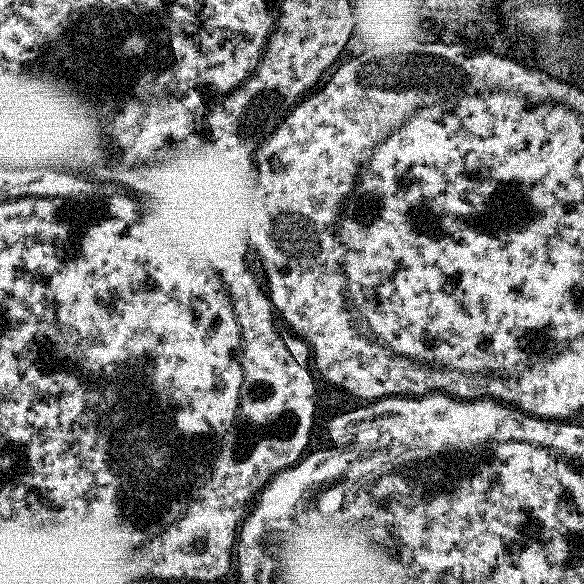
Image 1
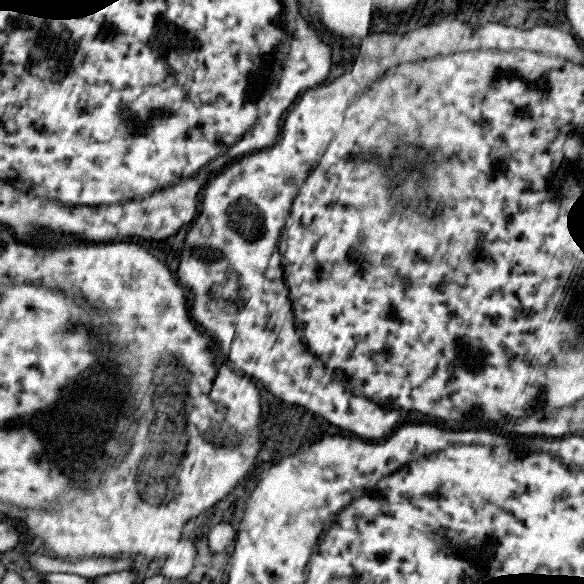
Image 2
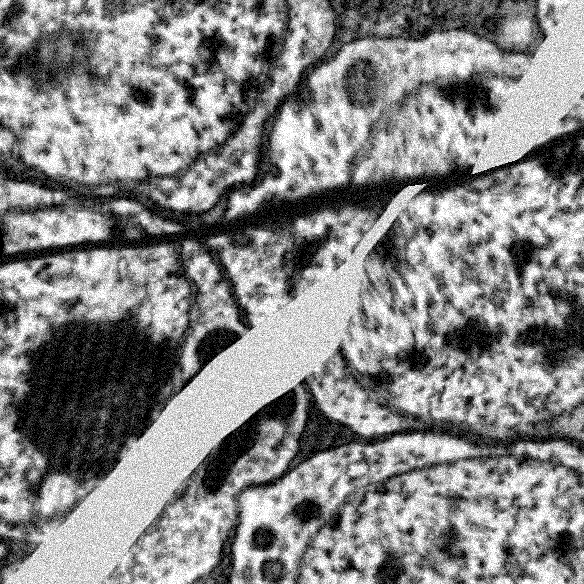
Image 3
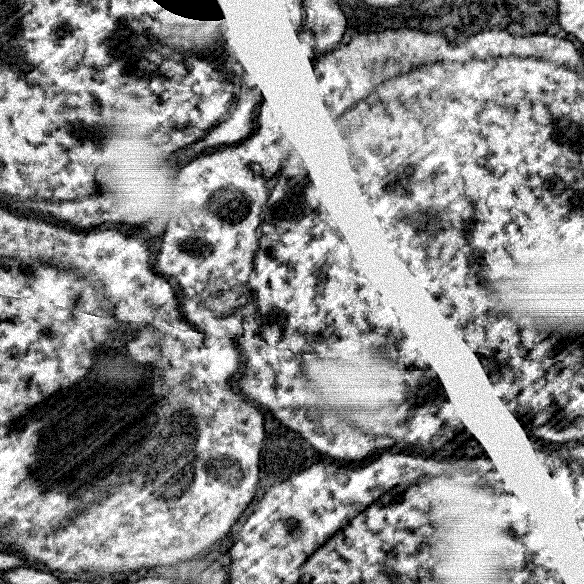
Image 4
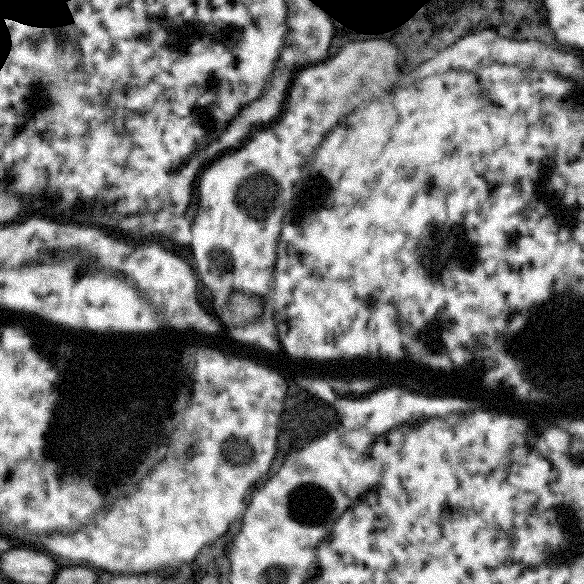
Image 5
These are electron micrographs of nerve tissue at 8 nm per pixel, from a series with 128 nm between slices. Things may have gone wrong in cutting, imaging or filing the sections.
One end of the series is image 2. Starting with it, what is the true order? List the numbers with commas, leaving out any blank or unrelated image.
2, 4, 5, 3, 1

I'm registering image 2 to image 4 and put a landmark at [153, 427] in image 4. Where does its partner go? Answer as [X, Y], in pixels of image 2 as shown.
[147, 433]

